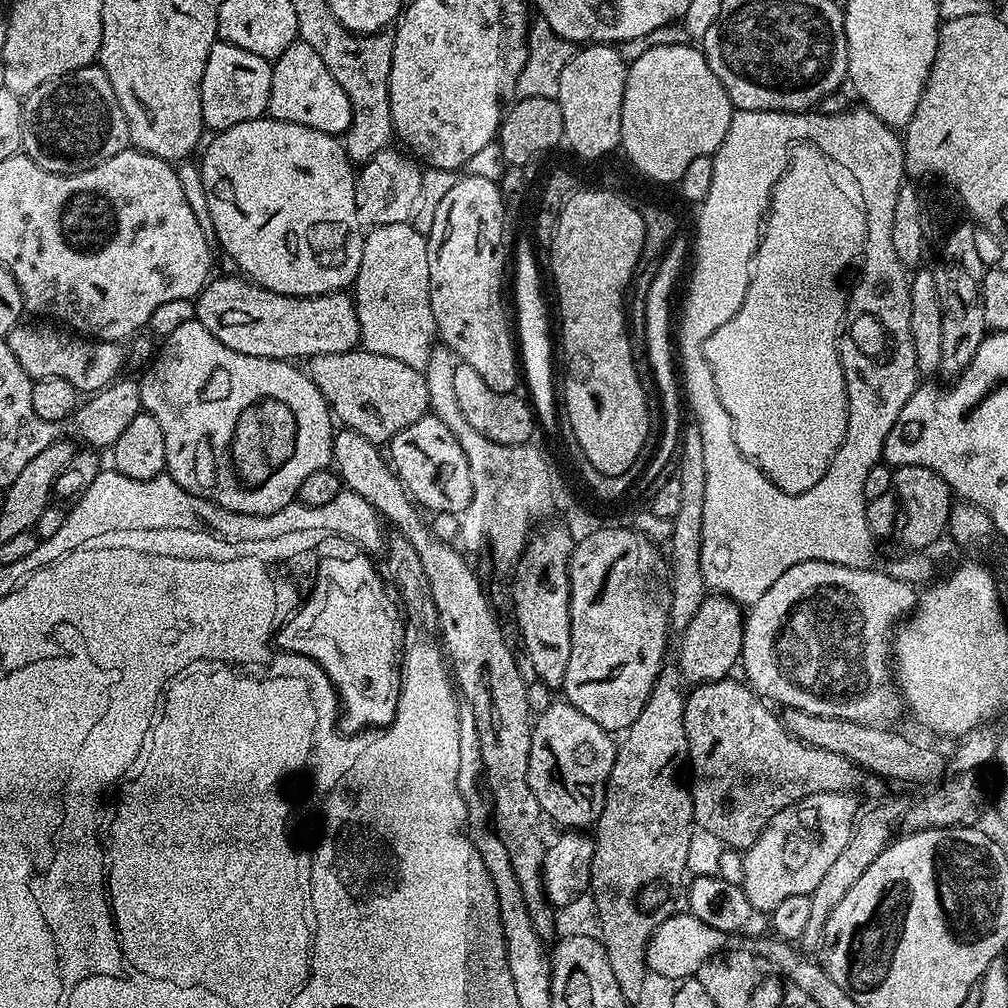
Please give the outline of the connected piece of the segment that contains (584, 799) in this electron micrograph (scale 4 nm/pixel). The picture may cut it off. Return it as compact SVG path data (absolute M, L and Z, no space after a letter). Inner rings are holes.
M554 702L537 715L528 755L528 781L541 813L564 830L591 829L604 805L604 786L614 766L617 747L617 741L605 728L572 704Z

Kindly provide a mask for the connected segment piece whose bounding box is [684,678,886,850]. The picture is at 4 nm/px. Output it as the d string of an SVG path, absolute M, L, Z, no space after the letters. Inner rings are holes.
M725 678L723 680L712 680L708 684L697 684L687 693L684 701L684 725L686 726L686 738L688 739L688 759L687 767L692 767L692 784L690 780L690 791L692 793L692 819L698 827L705 827L714 834L724 846L732 850L747 850L754 846L754 842L762 834L762 830L772 820L774 814L778 814L786 806L798 802L804 796L818 794L819 792L847 792L849 794L859 793L859 788L868 796L880 796L886 787L885 781L881 777L869 774L863 768L855 765L852 761L846 759L842 754L827 752L821 748L812 748L809 744L803 744L791 735L787 728L784 727L781 717L771 712L773 709L761 697L757 696L747 683L739 679Z

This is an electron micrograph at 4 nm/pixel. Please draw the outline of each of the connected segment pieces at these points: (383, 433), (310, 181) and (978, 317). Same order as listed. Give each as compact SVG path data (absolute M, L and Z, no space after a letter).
M355 348L309 359L308 373L327 401L333 417L346 428L378 446L429 413L429 395L423 371L405 362Z
M261 118L250 122L238 122L238 126L230 126L224 132L215 133L203 149L204 157L198 160L205 187L206 203L210 208L212 232L220 239L220 248L241 268L239 271L251 283L260 287L286 294L287 296L321 296L327 292L338 292L353 287L362 261L362 248L365 233L360 230L361 213L357 209L355 186L357 173L353 161L349 160L343 143L337 137L326 134L322 130L314 130L310 126L298 126L294 122L282 122L271 118Z
M960 224L947 234L942 244L939 265L934 268L935 285L942 302L940 372L943 375L950 374L949 376L964 372L988 334L985 304L981 298L981 282L984 280L986 265L975 249L975 227L968 224Z

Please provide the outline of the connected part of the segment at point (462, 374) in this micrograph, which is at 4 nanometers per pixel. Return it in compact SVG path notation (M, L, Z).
M457 363L454 370L454 395L458 398L458 406L462 409L466 422L470 422L478 434L490 438L490 442L526 444L533 439L532 431L538 428L538 421L531 403L516 392L494 390L475 372L474 366Z

